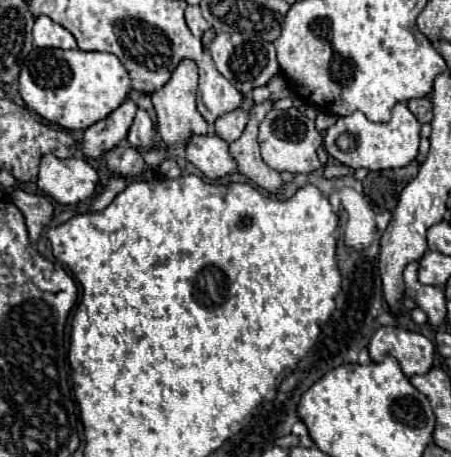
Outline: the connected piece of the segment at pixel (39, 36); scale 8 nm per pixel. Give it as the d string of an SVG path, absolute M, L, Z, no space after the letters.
M37 17L33 27L33 39L37 47L57 47L57 49L75 49L75 37L61 27L59 23L51 21L49 17Z

